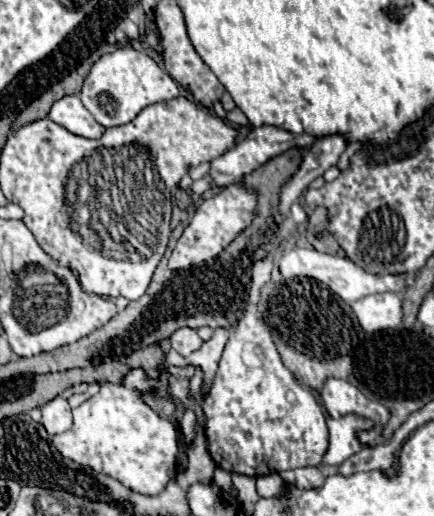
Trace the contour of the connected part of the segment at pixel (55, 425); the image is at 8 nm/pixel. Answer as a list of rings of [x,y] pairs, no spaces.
[[[62,396],[50,400],[40,410],[42,410],[42,426],[50,436],[62,434],[72,428],[72,408]]]

